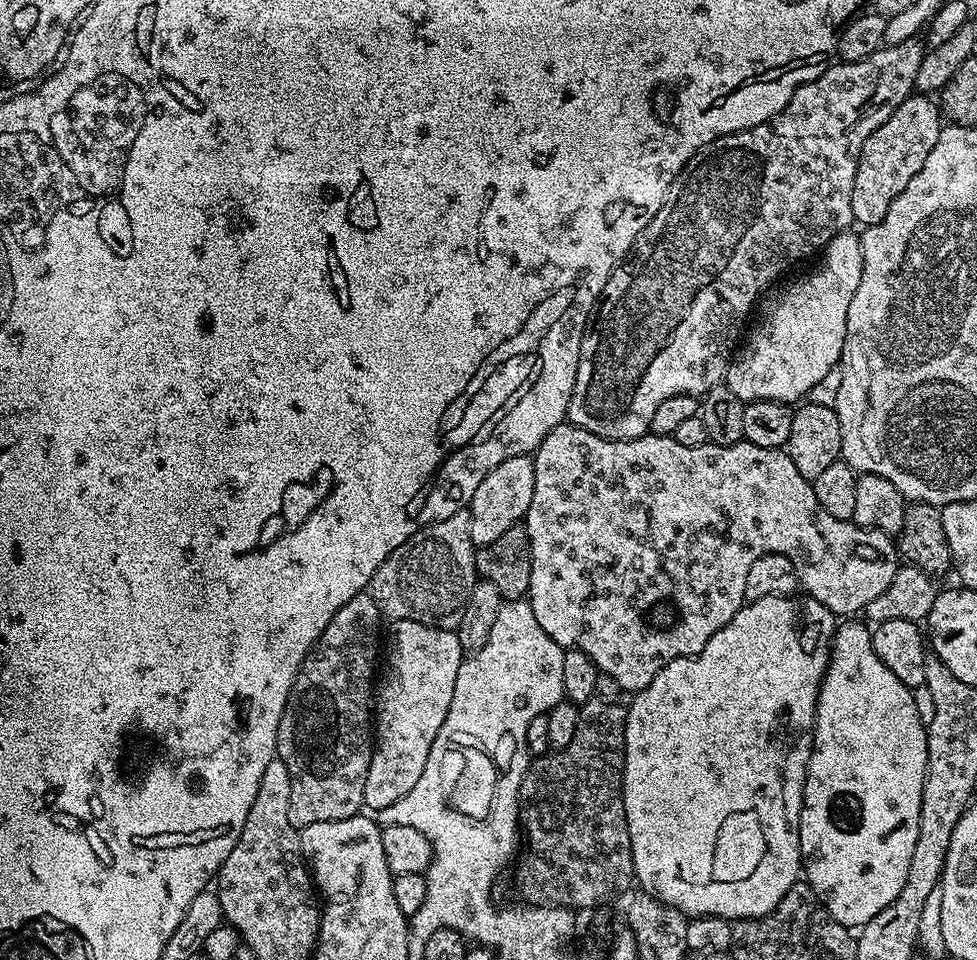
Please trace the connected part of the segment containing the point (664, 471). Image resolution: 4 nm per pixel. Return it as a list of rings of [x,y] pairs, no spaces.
[[[565,422],[554,426],[554,430],[550,430],[550,434],[544,436],[544,440],[536,447],[532,456],[532,465],[534,466],[534,498],[530,498],[530,506],[528,512],[524,515],[523,525],[528,530],[530,538],[530,550],[532,551],[532,565],[530,566],[530,586],[528,587],[528,595],[526,597],[530,607],[534,610],[534,618],[538,618],[538,626],[542,626],[542,630],[546,630],[546,634],[550,634],[550,638],[554,638],[554,642],[558,642],[558,646],[562,649],[577,648],[582,650],[591,660],[596,663],[599,671],[610,674],[610,678],[614,678],[614,682],[618,682],[618,686],[624,688],[625,693],[635,694],[641,692],[646,686],[650,686],[650,682],[654,678],[654,674],[658,674],[658,670],[662,670],[670,662],[674,662],[683,656],[697,656],[706,646],[706,642],[710,642],[710,638],[714,638],[714,634],[718,630],[722,630],[734,618],[734,614],[738,614],[738,610],[743,608],[746,601],[746,574],[750,574],[750,566],[754,566],[754,562],[758,562],[758,558],[762,558],[771,552],[781,552],[784,556],[792,559],[792,565],[798,577],[798,584],[807,595],[812,596],[818,602],[822,602],[822,606],[826,606],[837,618],[852,618],[855,612],[863,613],[870,602],[874,602],[874,598],[878,598],[878,594],[882,594],[882,590],[886,590],[886,586],[890,586],[890,582],[894,578],[898,567],[898,548],[894,543],[893,537],[887,536],[884,532],[879,532],[873,528],[859,528],[853,524],[851,520],[839,520],[833,518],[831,514],[826,514],[826,510],[822,510],[818,506],[818,498],[814,498],[814,490],[812,489],[812,481],[802,478],[802,474],[798,474],[798,466],[794,466],[794,462],[788,456],[787,451],[779,448],[767,448],[766,446],[754,446],[747,442],[731,444],[730,446],[718,446],[711,442],[702,446],[681,446],[681,444],[673,440],[670,436],[639,436],[636,440],[607,440],[598,434],[594,434],[585,428],[579,428],[577,424]]]

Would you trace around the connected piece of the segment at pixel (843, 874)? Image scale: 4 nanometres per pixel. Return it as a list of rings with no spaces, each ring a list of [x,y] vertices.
[[[844,622],[837,627],[836,635],[832,638],[832,655],[828,658],[828,669],[820,684],[820,693],[816,699],[812,753],[804,783],[804,805],[800,815],[800,858],[803,879],[814,890],[814,894],[819,898],[824,909],[845,928],[859,930],[866,922],[870,922],[870,918],[874,918],[874,914],[886,910],[886,906],[890,906],[890,902],[898,898],[902,886],[906,886],[906,870],[910,870],[910,854],[914,854],[914,842],[918,842],[918,818],[922,806],[928,761],[928,729],[919,720],[912,689],[898,682],[898,678],[894,678],[894,674],[887,672],[886,666],[879,663],[878,654],[874,654],[869,625],[852,623],[856,622]]]

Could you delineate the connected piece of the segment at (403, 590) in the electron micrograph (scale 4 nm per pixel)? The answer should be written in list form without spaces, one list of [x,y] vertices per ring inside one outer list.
[[[461,510],[433,524],[418,529],[402,546],[398,546],[382,562],[374,574],[370,594],[381,617],[393,620],[413,620],[433,624],[436,628],[460,627],[468,595],[478,579],[476,550],[470,538],[470,511]]]

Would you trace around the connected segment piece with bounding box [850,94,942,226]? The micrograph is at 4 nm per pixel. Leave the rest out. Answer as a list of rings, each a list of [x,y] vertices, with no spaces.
[[[913,94],[866,138],[860,148],[858,170],[854,174],[854,190],[850,194],[852,218],[857,225],[876,224],[886,218],[886,210],[890,210],[890,202],[910,186],[910,178],[922,170],[926,158],[930,158],[930,150],[934,150],[934,142],[938,142],[938,134],[942,127],[940,105],[935,99],[924,94]]]

